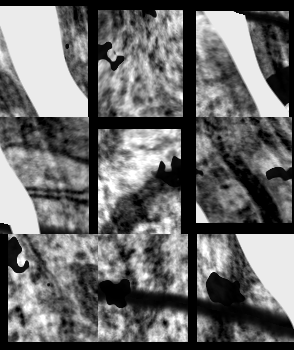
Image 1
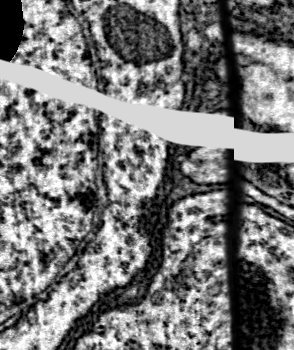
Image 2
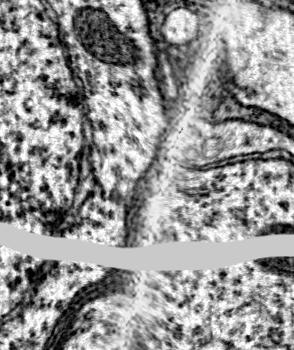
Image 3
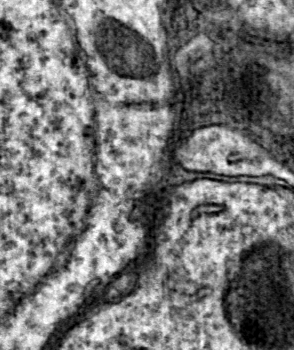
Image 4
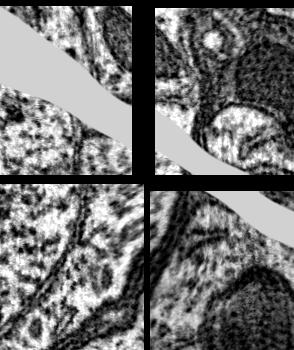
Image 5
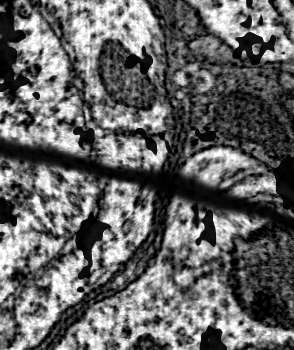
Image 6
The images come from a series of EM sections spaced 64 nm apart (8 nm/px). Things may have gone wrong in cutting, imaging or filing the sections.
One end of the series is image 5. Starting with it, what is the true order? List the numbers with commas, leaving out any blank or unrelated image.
5, 6, 4, 2, 1, 3

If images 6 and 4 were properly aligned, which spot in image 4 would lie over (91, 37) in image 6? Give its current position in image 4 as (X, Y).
(92, 14)

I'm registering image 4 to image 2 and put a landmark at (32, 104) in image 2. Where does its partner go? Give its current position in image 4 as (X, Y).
(25, 92)

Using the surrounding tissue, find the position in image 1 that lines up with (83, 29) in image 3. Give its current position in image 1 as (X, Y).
(80, 290)

